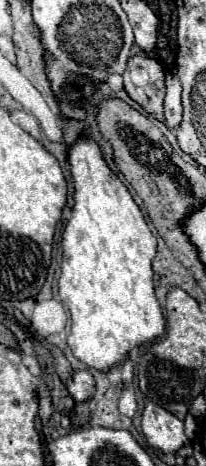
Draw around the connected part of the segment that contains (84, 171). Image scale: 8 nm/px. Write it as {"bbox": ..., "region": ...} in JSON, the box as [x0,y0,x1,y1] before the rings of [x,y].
{"bbox":[59,140,165,372],"region":[[[75,140],[69,144],[67,164],[73,180],[73,208],[71,218],[63,230],[63,262],[59,276],[59,296],[67,302],[71,312],[71,334],[67,338],[75,358],[91,368],[107,372],[117,366],[133,346],[151,342],[165,332],[165,320],[161,306],[153,292],[151,262],[157,254],[157,240],[149,230],[143,212],[135,204],[127,186],[117,178],[103,158],[103,152],[95,140]]]}

